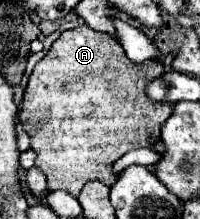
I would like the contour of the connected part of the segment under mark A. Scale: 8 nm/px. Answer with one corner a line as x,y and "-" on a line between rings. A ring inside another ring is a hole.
88,24
64,30
60,34
30,74
20,112
20,122
32,140
30,148
36,152
36,166
46,174
48,190
66,190
72,196
78,196
82,186
90,180
100,180
106,186
114,186
116,178
112,174
112,162
132,148
150,146
152,140
158,140
162,124
172,114
172,104
154,102
144,90
148,82
160,78
162,74
164,66
158,60
144,62
140,66
128,62
122,46
114,38
98,34

